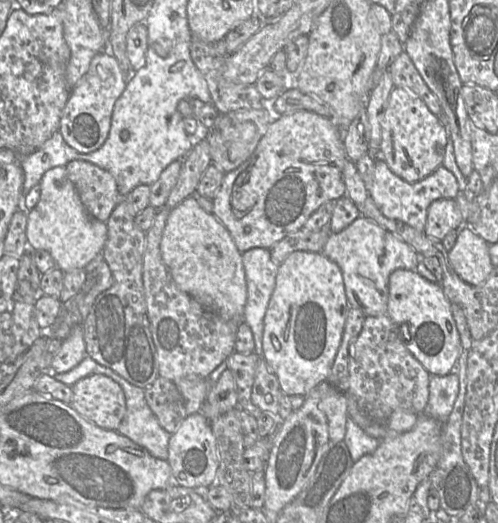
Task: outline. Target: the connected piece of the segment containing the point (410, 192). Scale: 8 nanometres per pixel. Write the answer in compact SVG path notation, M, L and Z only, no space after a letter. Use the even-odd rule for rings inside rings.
M374 160L374 164L374 181L368 189L370 197L385 217L403 222L418 231L424 231L428 207L433 201L456 199L459 193L455 175L442 165L424 179L409 183L394 174L383 160Z

